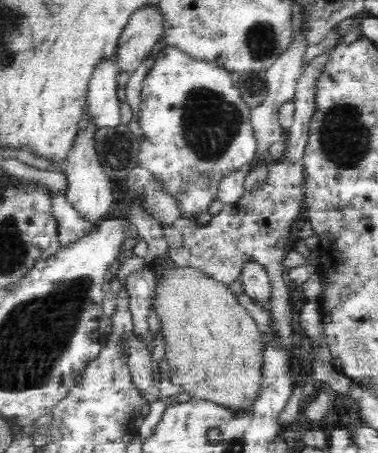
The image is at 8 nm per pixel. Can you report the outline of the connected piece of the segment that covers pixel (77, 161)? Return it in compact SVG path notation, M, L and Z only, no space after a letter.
M88 99L81 107L83 107L82 112L76 121L78 131L72 139L68 157L64 161L64 173L67 177L66 203L76 211L83 213L86 219L97 224L110 208L115 206L112 196L114 182L108 177L98 157L96 134L100 127L95 124L94 118L90 115Z

